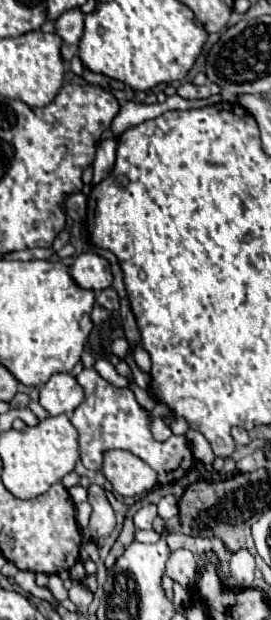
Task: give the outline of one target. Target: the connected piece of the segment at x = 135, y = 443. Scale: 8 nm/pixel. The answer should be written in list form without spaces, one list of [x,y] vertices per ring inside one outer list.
[[[83,369],[77,375],[77,381],[85,389],[83,403],[73,411],[71,423],[79,433],[79,449],[81,449],[81,461],[87,469],[99,471],[101,457],[109,449],[125,449],[133,455],[141,457],[147,465],[151,465],[159,475],[159,485],[169,485],[185,477],[195,459],[189,449],[189,443],[185,435],[171,435],[167,441],[159,443],[151,435],[151,415],[145,411],[131,389],[119,389],[111,383],[107,383],[95,369]]]

